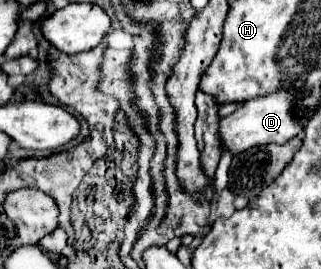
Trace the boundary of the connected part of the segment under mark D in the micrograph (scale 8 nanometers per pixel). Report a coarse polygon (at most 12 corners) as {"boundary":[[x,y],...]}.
{"boundary":[[298,93],[242,103],[218,127],[222,149],[238,155],[286,143],[304,131],[292,115]]}

